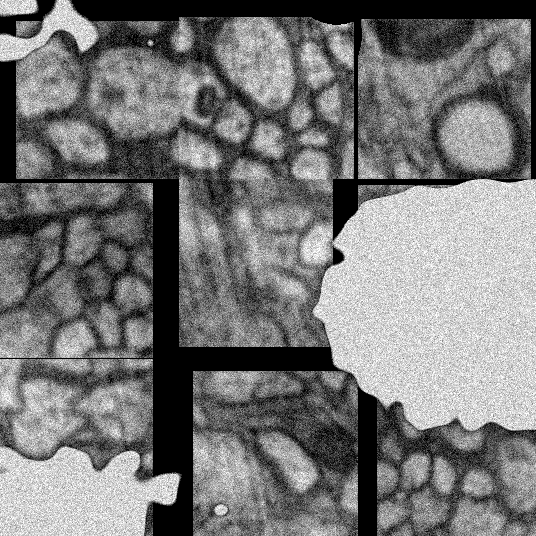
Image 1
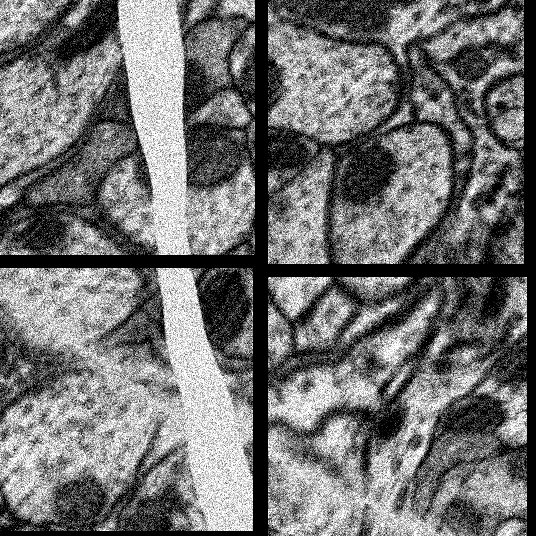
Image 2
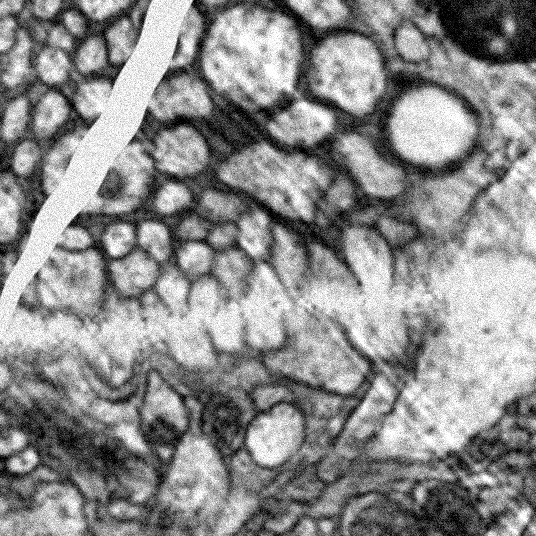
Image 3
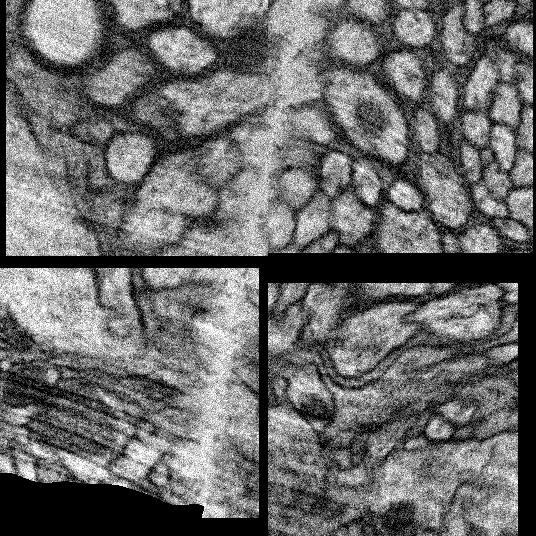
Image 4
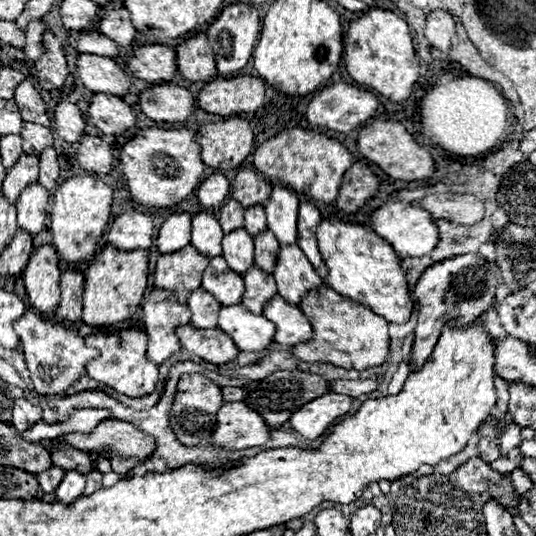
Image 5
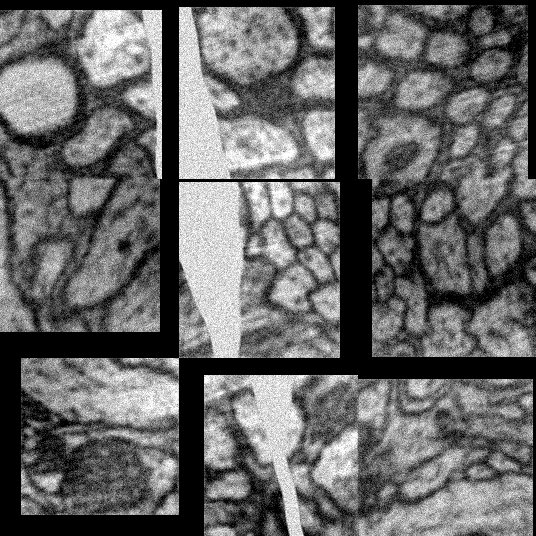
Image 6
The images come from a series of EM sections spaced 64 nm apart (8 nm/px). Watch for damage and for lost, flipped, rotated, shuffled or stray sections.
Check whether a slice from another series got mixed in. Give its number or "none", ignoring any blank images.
2

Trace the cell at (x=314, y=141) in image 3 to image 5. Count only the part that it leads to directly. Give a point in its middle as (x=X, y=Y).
(x=339, y=107)

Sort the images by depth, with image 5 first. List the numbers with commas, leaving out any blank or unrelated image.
5, 1, 6, 4, 3

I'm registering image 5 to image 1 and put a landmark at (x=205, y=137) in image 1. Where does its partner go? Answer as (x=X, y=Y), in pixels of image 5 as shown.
(x=221, y=82)

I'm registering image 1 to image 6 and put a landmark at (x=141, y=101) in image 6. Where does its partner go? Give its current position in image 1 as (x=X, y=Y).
(x=61, y=139)

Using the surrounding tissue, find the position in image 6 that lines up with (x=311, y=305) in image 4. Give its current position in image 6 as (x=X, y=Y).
(x=402, y=297)

